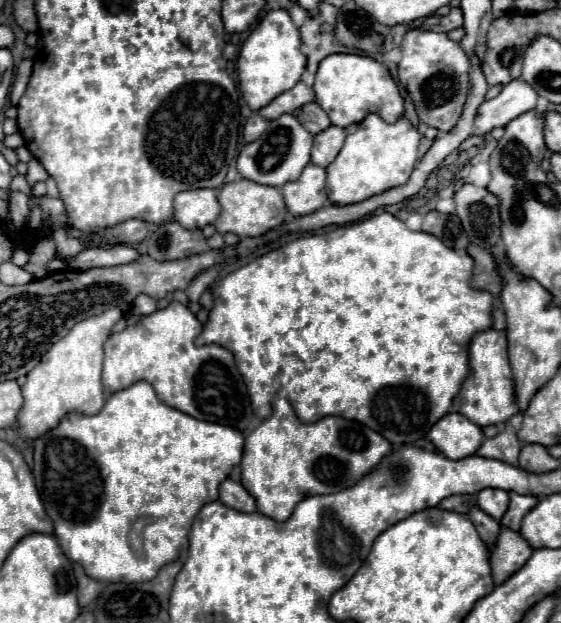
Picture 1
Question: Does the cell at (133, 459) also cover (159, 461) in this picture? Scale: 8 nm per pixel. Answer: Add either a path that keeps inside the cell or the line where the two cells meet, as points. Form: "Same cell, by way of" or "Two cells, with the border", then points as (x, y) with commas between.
Same cell, by way of (148, 468)

